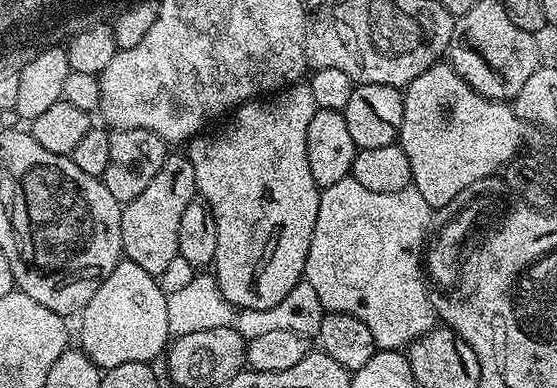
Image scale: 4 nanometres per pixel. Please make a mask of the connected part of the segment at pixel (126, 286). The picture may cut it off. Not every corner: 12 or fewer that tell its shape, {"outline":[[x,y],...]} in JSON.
{"outline":[[121,259],[79,313],[100,370],[171,340],[158,277]]}

